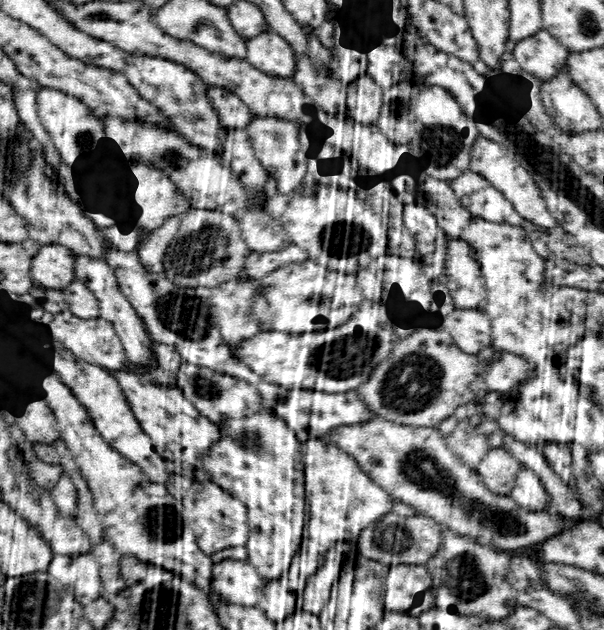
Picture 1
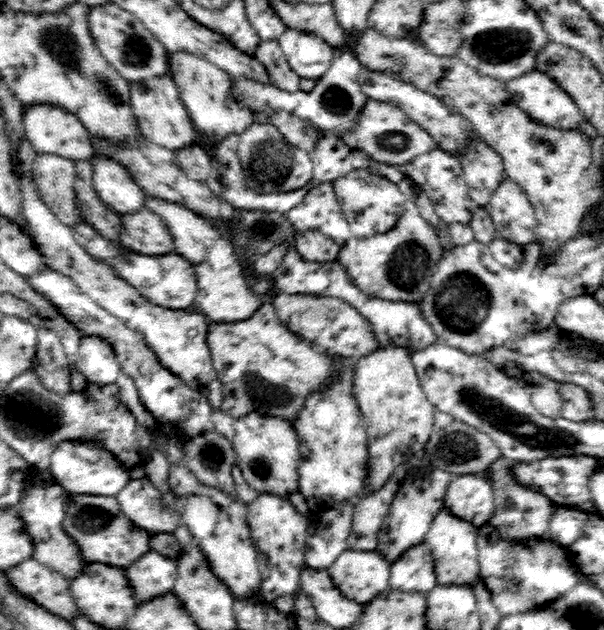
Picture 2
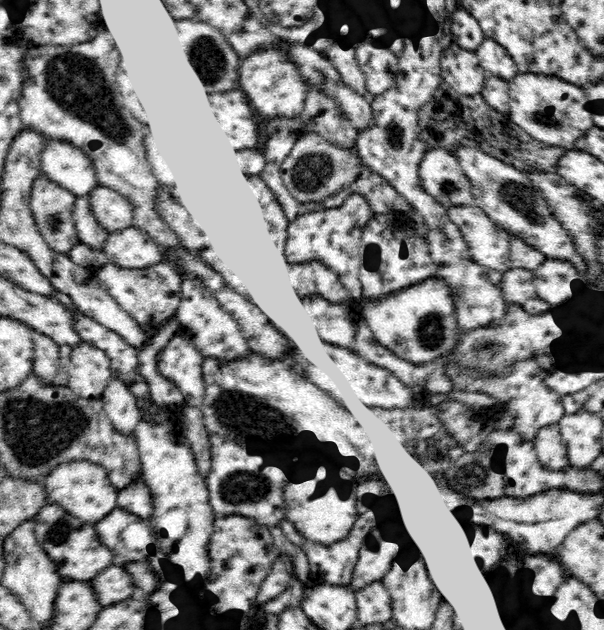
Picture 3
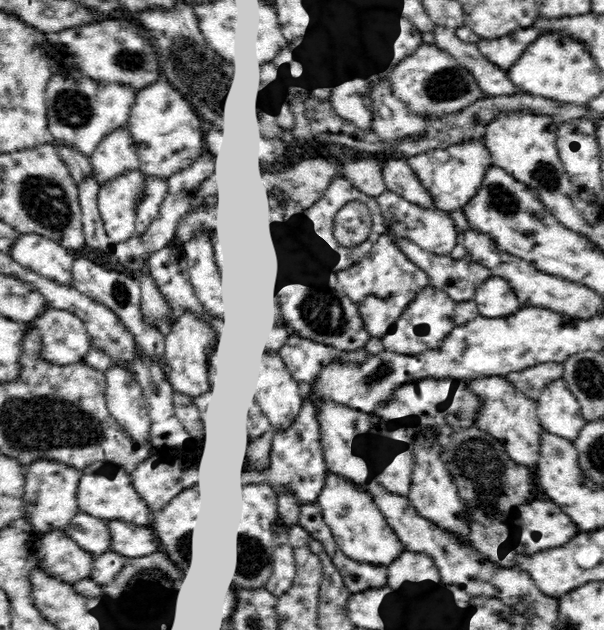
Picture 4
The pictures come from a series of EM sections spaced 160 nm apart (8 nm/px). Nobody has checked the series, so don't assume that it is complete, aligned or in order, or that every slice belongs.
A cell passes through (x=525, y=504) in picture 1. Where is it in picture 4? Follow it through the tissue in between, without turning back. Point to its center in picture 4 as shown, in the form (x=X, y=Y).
(x=558, y=411)

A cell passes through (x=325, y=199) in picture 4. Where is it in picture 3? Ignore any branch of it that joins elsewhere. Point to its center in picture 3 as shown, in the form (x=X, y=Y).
(x=337, y=237)

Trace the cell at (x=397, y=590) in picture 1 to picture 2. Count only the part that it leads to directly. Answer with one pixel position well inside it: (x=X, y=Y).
(x=470, y=497)

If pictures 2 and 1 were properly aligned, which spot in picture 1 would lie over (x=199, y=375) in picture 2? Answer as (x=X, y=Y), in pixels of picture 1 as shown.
(x=138, y=445)

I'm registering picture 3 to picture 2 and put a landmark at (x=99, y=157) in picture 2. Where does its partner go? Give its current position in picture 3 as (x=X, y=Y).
(x=98, y=191)

